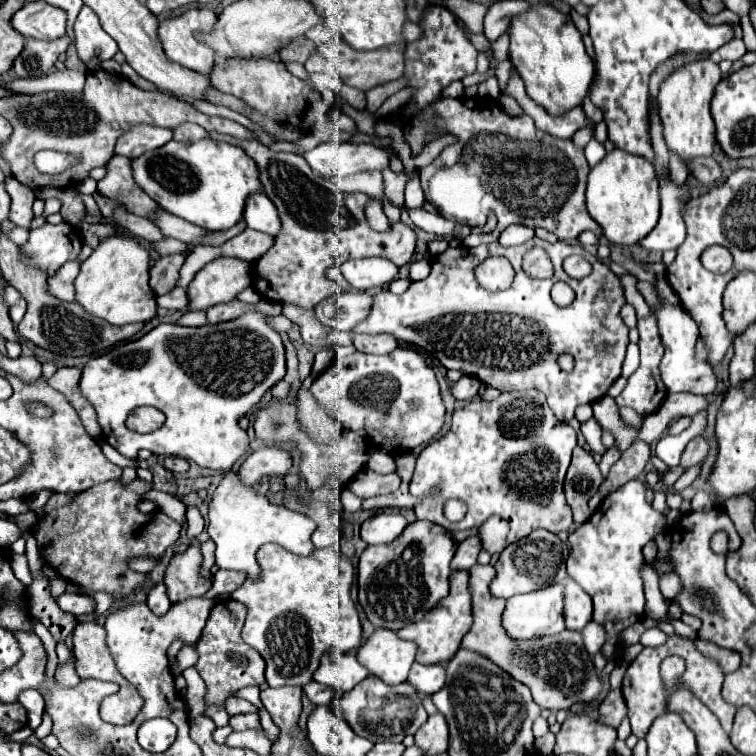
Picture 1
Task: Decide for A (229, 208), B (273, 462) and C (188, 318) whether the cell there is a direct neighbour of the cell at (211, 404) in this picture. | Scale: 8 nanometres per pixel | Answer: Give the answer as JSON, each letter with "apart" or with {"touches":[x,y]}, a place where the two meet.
{"A":"apart","B":{"touches":[244,456]},"C":{"touches":[190,326]}}

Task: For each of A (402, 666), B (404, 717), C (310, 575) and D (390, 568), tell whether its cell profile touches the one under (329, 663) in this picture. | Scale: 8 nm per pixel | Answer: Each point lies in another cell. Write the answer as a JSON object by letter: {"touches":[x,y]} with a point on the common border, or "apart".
{"A":{"touches":[361,663]},"B":{"touches":[354,687]},"C":{"touches":[317,667]},"D":"apart"}

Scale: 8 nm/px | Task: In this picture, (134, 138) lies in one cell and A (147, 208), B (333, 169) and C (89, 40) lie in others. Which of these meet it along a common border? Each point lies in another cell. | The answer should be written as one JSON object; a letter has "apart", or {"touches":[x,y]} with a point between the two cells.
{"A":{"touches":[123,155]},"B":"apart","C":"apart"}

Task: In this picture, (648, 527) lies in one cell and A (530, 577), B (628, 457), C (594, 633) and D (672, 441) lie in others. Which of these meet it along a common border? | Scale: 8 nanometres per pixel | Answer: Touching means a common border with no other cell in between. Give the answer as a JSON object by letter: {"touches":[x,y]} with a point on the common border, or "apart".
{"A":{"touches":[566,560]},"B":{"touches":[619,487]},"C":{"touches":[605,632]},"D":"apart"}

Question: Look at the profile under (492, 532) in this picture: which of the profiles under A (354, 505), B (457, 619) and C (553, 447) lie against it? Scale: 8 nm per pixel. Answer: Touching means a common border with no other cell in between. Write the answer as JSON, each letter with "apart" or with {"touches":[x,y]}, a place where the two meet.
{"A":"apart","B":"apart","C":{"touches":[501,518]}}

